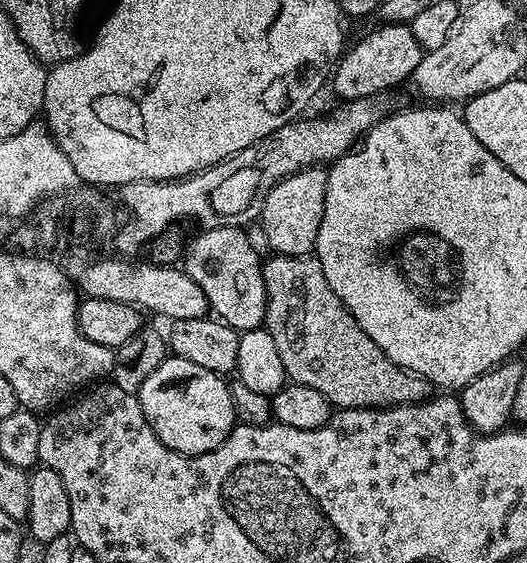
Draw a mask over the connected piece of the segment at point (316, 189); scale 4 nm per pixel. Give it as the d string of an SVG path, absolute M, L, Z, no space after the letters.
M322 166L306 167L282 179L265 197L261 222L271 251L276 255L310 255L315 250L317 229L325 209L327 171Z

